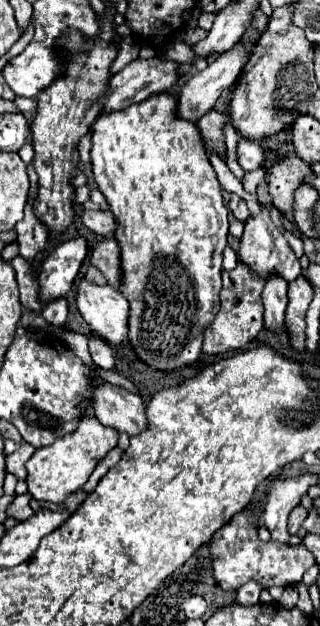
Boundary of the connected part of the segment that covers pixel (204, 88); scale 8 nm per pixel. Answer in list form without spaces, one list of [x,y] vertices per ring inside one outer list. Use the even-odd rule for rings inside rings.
[[[235,44],[229,52],[221,54],[213,64],[209,64],[203,72],[197,72],[195,76],[191,76],[185,86],[181,88],[179,92],[179,98],[177,98],[177,112],[181,112],[181,120],[193,120],[193,122],[199,122],[201,116],[205,116],[207,112],[211,112],[215,108],[215,102],[219,100],[219,96],[229,90],[233,86],[233,82],[237,80],[239,76],[239,70],[243,70],[243,66],[247,64],[249,60],[249,52],[245,52],[243,44]]]

